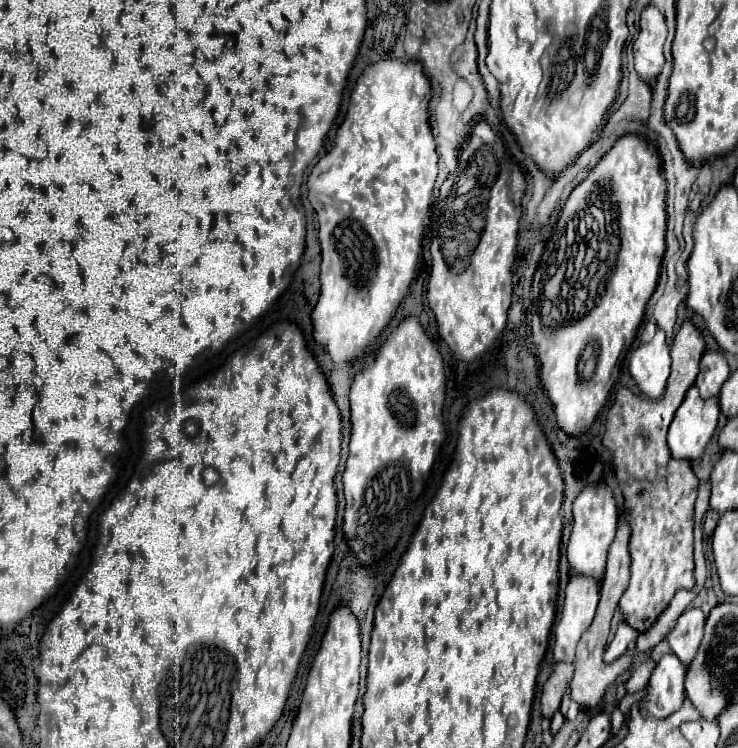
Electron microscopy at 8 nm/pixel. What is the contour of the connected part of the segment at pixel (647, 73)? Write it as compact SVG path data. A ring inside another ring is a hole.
M646 5L640 19L640 33L634 41L634 69L640 79L652 81L664 67L664 41L666 41L666 23L664 15L656 5Z

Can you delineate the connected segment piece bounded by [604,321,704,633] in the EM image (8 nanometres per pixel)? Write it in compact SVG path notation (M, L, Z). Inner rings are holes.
M684 321L678 329L670 357L672 373L666 391L658 399L646 399L630 389L616 393L616 403L606 417L604 445L614 455L614 473L624 495L624 505L630 511L630 583L620 599L624 621L638 633L648 631L660 613L668 607L678 589L692 589L694 579L694 535L692 515L698 491L698 479L692 473L690 461L674 459L666 445L668 425L680 407L684 393L698 375L704 339L700 329ZM646 433L646 437L642 437Z

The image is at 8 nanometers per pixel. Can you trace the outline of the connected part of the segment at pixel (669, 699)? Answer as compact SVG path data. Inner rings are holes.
M668 653L658 661L648 681L648 695L640 701L648 715L666 719L682 705L686 697L684 673L686 665L682 665L682 661L674 653Z

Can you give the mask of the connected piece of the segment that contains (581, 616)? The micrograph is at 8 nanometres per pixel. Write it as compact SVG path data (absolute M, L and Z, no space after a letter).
M572 575L566 585L566 599L560 621L554 625L554 661L574 663L580 635L590 627L600 599L600 583L594 577Z

